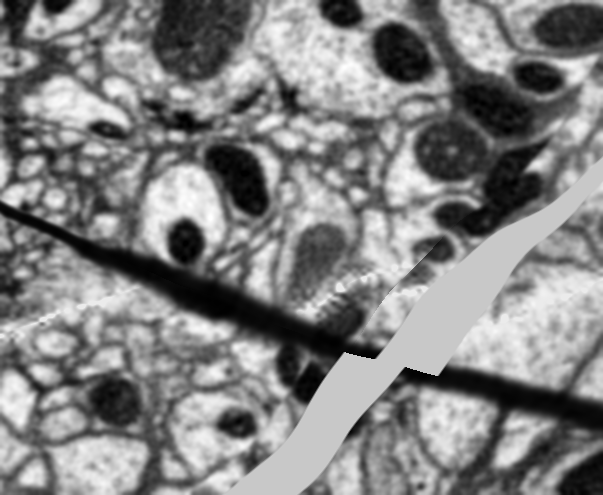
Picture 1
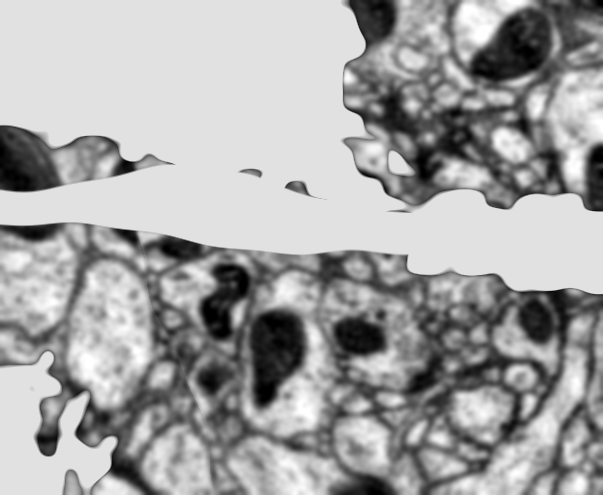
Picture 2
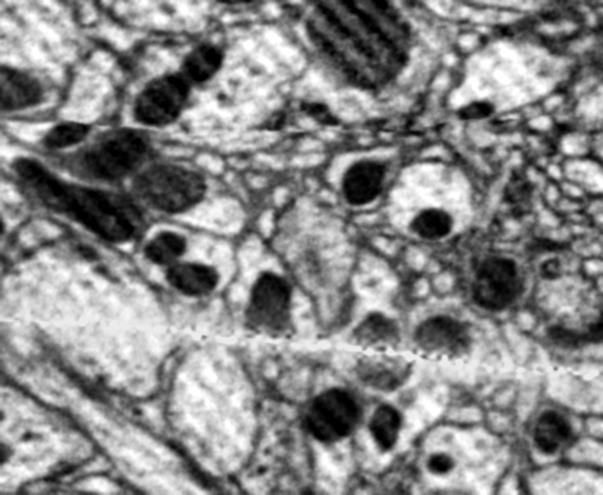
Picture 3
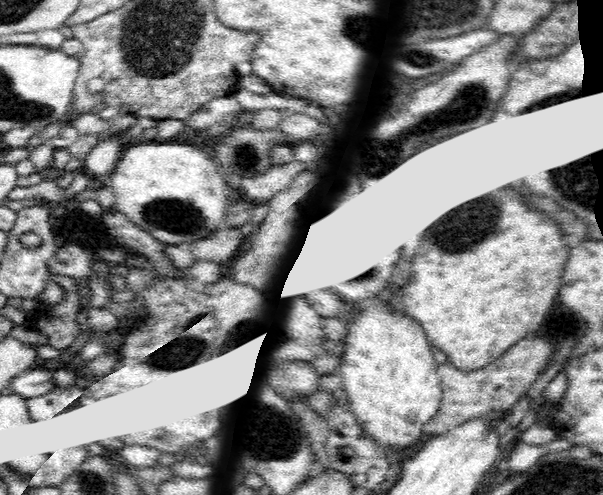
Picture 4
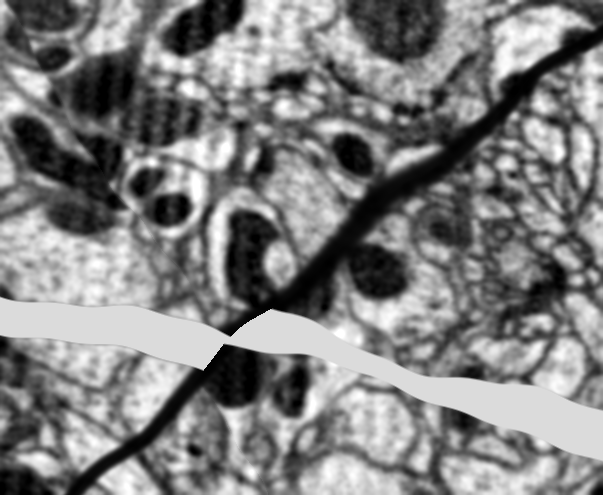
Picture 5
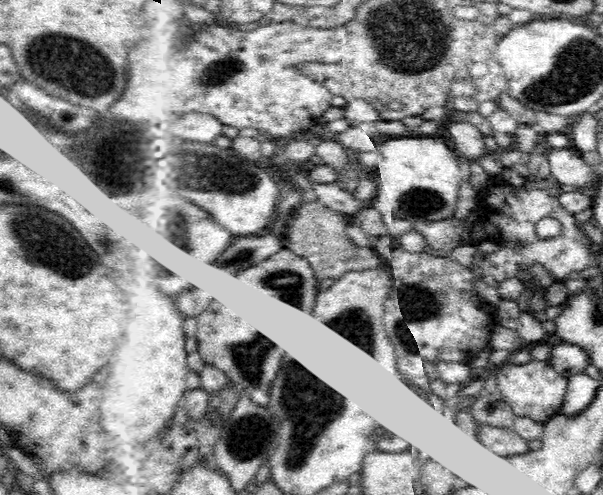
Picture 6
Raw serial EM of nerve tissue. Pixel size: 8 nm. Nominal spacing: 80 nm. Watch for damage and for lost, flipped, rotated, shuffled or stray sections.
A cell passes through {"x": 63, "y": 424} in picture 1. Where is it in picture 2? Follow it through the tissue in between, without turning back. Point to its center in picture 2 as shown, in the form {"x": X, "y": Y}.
{"x": 439, "y": 467}

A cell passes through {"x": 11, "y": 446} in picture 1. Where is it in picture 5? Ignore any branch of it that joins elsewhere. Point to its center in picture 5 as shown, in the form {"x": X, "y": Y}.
{"x": 578, "y": 469}

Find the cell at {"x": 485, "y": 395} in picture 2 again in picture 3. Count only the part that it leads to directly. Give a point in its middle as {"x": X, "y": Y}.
{"x": 588, "y": 399}

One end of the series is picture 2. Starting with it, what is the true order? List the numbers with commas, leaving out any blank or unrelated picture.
2, 6, 4, 5, 3, 1

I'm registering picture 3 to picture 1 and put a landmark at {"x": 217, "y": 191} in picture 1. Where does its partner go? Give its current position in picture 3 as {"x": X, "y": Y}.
{"x": 396, "y": 186}

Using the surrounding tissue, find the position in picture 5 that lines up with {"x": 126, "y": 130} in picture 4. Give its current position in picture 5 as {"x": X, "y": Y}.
{"x": 446, "y": 121}

